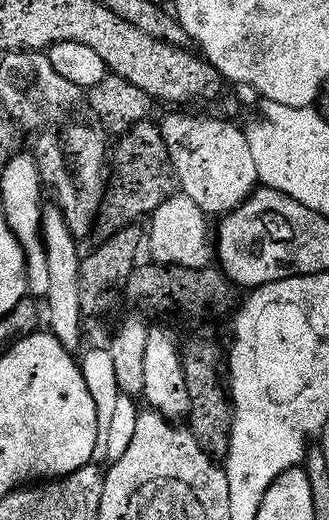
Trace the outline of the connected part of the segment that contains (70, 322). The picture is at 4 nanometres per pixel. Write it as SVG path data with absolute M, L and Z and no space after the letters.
M59 207L45 208L40 228L44 237L46 263L50 265L50 291L46 298L46 325L53 337L66 347L66 351L73 355L79 354L80 340L84 333L80 330L80 321L84 317L82 306L79 303L78 283L82 253L76 250L77 238L73 237L70 227L66 227L66 219Z

